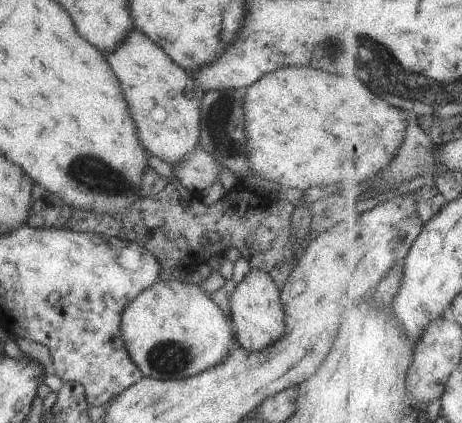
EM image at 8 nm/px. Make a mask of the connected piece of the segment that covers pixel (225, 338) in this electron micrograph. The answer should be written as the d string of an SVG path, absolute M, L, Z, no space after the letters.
M158 280L150 288L137 294L122 312L122 336L130 358L140 368L143 377L153 380L184 380L208 368L214 368L220 362L226 362L233 348L234 337L236 338L232 320L228 321L210 293L188 280Z

